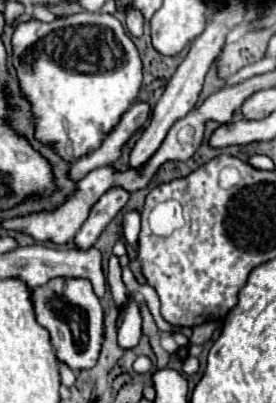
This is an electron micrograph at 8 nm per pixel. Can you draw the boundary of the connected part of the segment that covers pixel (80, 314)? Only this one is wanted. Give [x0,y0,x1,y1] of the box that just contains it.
[32,278,102,372]

